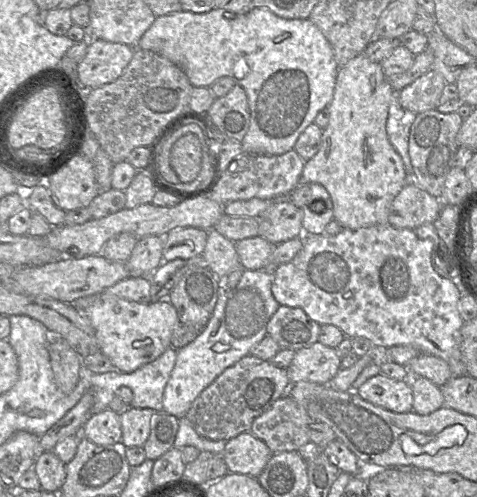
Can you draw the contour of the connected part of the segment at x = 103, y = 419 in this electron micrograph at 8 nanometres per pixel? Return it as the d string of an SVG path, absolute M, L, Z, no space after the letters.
M110 409L91 414L82 427L81 436L100 446L121 442L120 415Z

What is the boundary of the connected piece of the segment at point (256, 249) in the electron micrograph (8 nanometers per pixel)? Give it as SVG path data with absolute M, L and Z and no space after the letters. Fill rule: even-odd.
M261 236L234 242L240 264L245 270L272 270L274 244Z

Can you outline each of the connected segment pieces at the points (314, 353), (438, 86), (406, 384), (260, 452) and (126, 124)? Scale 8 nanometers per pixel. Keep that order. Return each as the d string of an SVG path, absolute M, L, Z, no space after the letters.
M315 342L295 351L287 373L292 384L313 382L329 384L341 369L341 358L335 348Z
M430 69L399 92L400 104L415 114L436 109L446 83L442 74Z
M378 374L365 381L356 393L363 399L396 413L413 408L413 393L409 380L395 380Z
M249 431L229 439L222 458L230 473L257 478L273 454L262 440Z
M135 48L131 61L117 80L87 90L84 117L103 150L116 164L125 161L136 147L147 146L169 120L183 110L189 109L192 86L186 73L168 58L150 50Z

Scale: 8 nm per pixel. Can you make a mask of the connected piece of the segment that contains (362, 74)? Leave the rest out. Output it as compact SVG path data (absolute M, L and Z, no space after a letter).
M361 53L340 67L336 77L334 94L328 105L329 122L322 131L318 152L305 161L299 185L318 183L329 193L334 219L343 229L358 229L388 224L390 206L394 198L409 182L401 156L390 143L386 122L393 89L383 73L381 63L368 59Z

